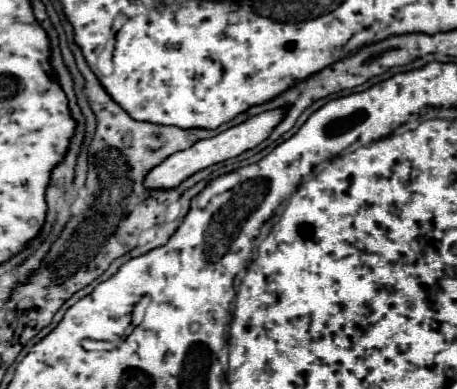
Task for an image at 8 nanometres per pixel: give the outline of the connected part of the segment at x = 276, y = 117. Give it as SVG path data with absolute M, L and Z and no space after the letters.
M278 107L278 109L272 109L272 111L264 111L260 115L254 115L254 117L248 117L244 123L240 125L234 125L222 133L218 133L216 137L210 137L210 139L202 139L198 143L194 143L192 147L184 149L184 151L178 151L174 155L170 155L168 159L164 159L160 165L156 165L154 169L150 169L144 177L144 187L146 189L162 189L162 191L168 191L168 189L174 189L178 187L182 181L186 181L190 175L214 165L214 163L220 163L220 161L226 161L226 159L232 159L232 157L238 157L240 153L260 145L272 131L274 127L284 119L286 115L286 107Z

